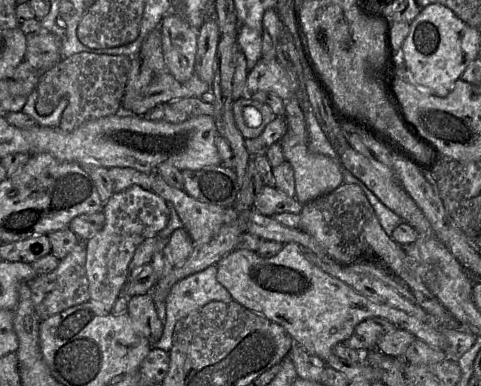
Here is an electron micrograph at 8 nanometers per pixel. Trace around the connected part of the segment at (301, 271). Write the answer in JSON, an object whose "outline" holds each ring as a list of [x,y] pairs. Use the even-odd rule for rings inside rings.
{"outline":[[[286,243],[273,257],[264,258],[253,251],[235,249],[216,265],[217,281],[243,307],[281,325],[295,344],[325,362],[338,343],[347,340],[362,321],[379,317],[412,333],[431,347],[446,352],[447,340],[439,327],[407,314],[398,308],[373,302],[346,283],[314,265],[295,243]]]}

